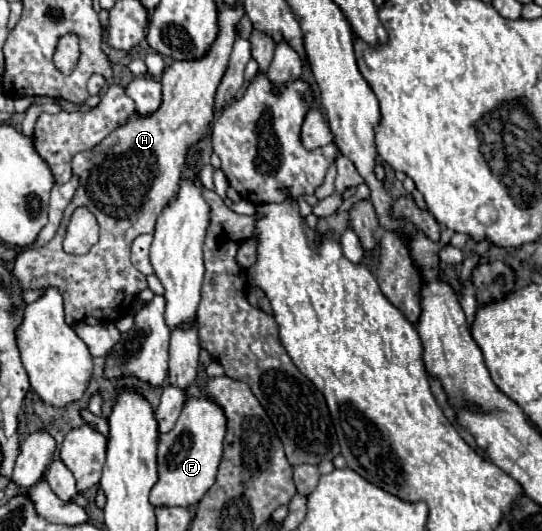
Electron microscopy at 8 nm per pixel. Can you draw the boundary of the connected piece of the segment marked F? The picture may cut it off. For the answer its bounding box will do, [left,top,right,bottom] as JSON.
[149,395,225,507]

